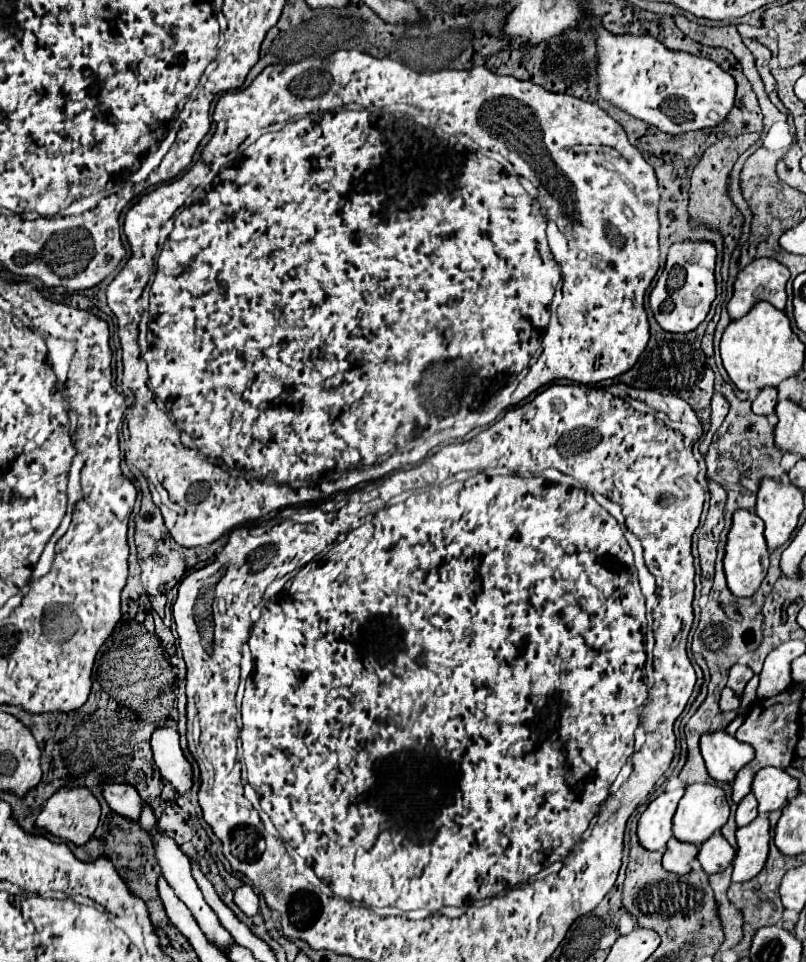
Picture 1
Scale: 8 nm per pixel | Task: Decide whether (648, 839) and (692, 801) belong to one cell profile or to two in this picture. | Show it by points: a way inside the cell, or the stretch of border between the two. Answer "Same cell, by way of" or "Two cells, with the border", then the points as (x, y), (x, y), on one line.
Two cells, with the border (673, 836), (673, 818), (675, 812), (677, 811), (678, 803), (680, 802), (680, 799), (684, 796), (685, 788)

